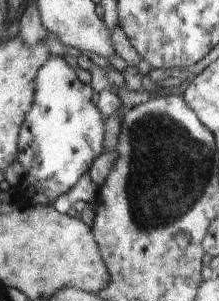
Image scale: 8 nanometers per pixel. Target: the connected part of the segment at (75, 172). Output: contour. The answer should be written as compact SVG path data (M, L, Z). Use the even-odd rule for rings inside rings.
M60 56L50 57L37 71L35 94L32 107L20 126L18 139L18 161L25 169L20 190L35 187L36 195L31 199L33 205L52 206L53 201L67 194L84 173L90 171L98 157L106 153L106 120L98 109L98 101L94 101L98 93L94 93L94 85L82 83L76 77L76 68L72 68Z

